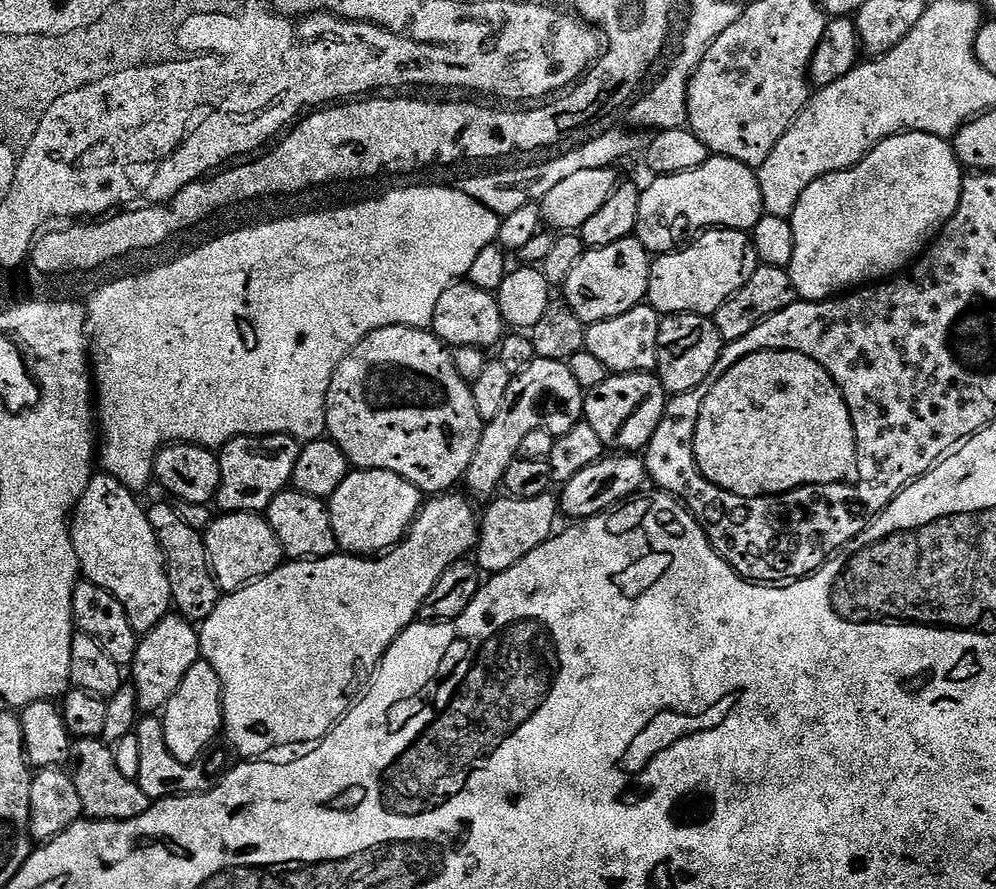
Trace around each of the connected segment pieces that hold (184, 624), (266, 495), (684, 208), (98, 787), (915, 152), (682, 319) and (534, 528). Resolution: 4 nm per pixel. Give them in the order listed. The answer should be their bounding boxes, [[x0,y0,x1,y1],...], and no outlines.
[[130,614,200,714],[215,436,302,513],[635,156,762,250],[70,738,150,820],[787,132,963,300],[654,312,725,393],[474,494,558,574]]

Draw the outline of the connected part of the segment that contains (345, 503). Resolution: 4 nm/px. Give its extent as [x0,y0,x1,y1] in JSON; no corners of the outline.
[328,470,422,557]

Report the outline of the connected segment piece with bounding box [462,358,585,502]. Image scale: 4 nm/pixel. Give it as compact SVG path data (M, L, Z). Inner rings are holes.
M538 358L526 370L515 373L510 390L506 390L502 407L493 420L485 423L478 450L474 450L474 458L470 458L468 472L462 481L463 487L468 487L467 495L476 502L488 502L497 495L510 462L514 462L520 455L522 438L526 438L526 434L544 428L557 437L574 430L574 426L584 419L584 394L585 389L574 382L574 374L570 374L567 363L562 360Z

